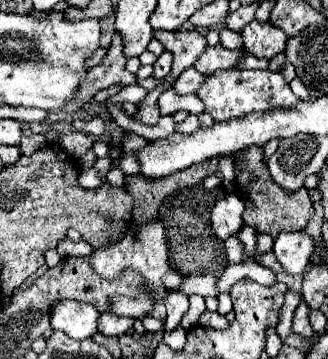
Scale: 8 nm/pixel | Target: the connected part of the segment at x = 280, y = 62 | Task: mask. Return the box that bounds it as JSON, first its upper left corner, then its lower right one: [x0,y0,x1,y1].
[269,54,295,82]

